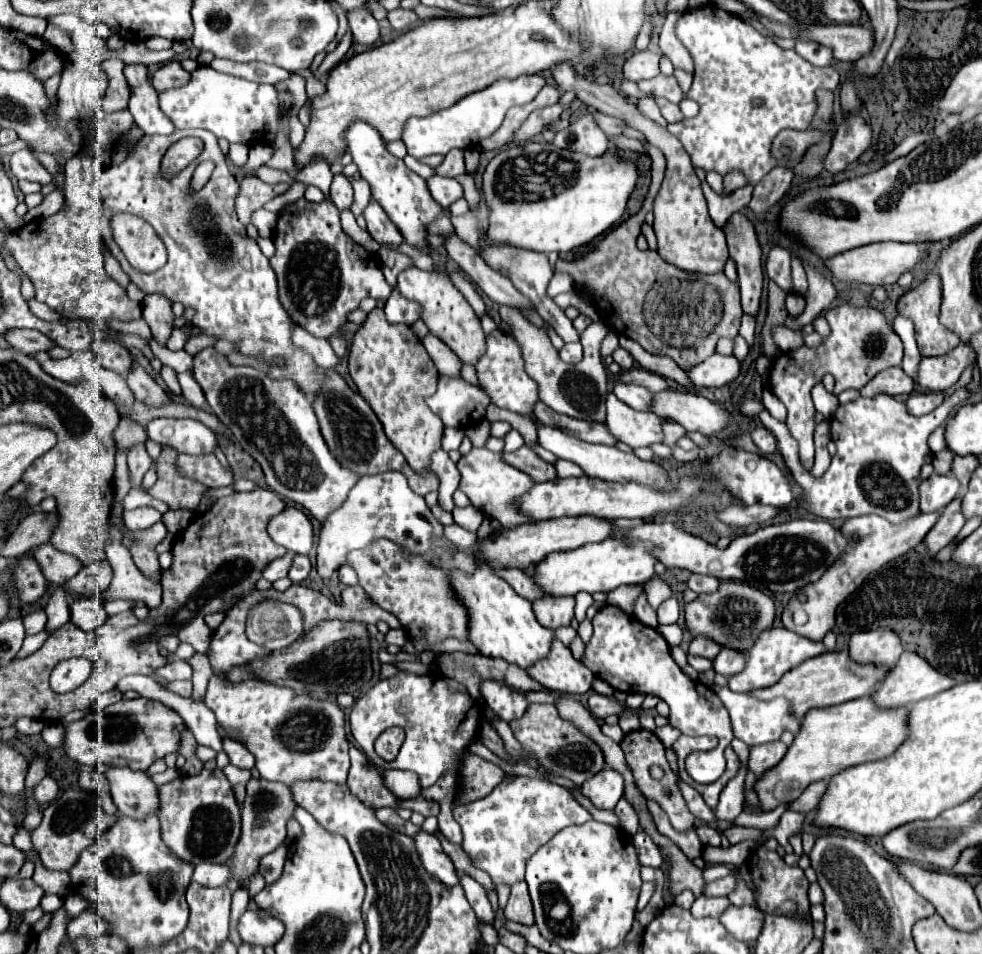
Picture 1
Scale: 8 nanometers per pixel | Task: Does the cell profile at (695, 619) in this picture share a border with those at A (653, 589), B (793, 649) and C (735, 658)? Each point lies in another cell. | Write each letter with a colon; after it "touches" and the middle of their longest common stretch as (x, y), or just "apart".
A: apart
B: touches (758, 636)
C: touches (735, 648)

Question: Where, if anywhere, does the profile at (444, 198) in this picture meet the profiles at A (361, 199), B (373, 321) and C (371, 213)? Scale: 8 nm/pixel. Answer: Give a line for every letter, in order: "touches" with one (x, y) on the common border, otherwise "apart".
A: apart
B: apart
C: apart

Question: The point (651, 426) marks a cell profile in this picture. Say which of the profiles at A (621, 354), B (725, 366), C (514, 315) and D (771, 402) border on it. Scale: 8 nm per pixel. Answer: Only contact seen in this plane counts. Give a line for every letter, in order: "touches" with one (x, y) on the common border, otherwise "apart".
A: apart
B: apart
C: touches (605, 405)
D: apart

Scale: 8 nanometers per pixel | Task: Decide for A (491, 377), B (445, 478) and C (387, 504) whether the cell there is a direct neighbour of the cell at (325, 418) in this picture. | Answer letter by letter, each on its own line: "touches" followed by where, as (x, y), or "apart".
A: apart
B: touches (437, 478)
C: touches (403, 474)

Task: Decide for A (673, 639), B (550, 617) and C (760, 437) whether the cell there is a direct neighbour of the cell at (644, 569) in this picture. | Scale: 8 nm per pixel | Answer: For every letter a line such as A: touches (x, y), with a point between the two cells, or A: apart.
A: apart
B: touches (563, 596)
C: apart

